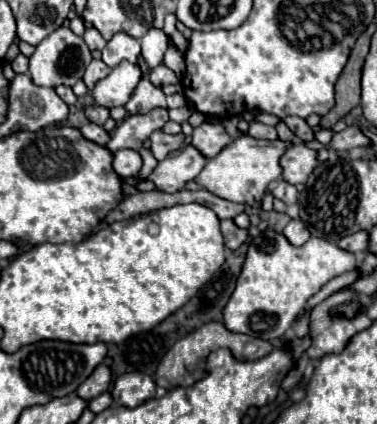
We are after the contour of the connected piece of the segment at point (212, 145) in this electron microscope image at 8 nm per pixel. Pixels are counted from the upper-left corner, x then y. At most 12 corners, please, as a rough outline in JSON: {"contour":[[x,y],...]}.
{"contour":[[205,121],[193,129],[191,145],[213,159],[231,143],[221,123]]}

